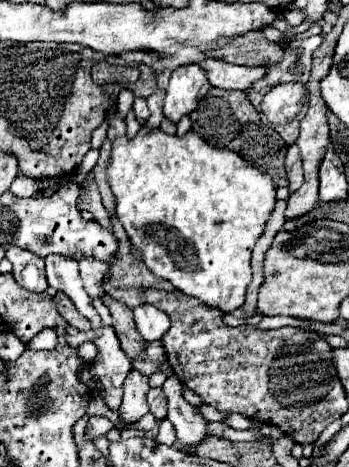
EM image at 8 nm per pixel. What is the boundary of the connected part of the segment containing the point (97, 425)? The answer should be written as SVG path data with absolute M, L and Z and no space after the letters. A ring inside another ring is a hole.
M90 417L88 427L86 427L86 439L94 441L100 435L106 435L110 429L114 427L112 421L108 421L106 417Z

